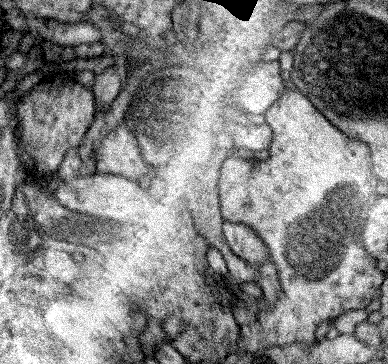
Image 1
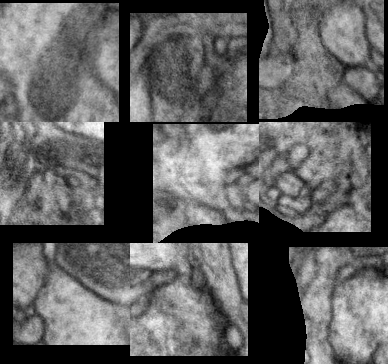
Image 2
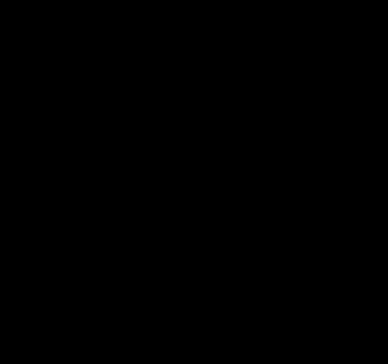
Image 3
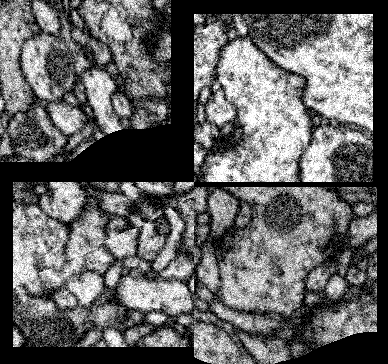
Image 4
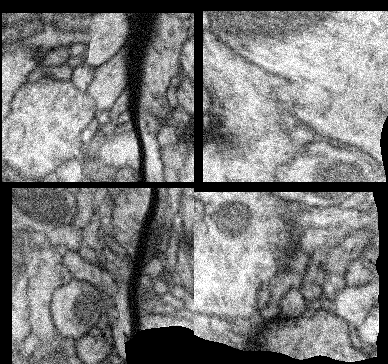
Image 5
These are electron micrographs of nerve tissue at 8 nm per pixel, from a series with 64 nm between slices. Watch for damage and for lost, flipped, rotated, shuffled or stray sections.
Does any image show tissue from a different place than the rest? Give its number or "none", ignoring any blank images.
none

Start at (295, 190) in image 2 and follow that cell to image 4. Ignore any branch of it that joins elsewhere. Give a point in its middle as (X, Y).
(122, 105)

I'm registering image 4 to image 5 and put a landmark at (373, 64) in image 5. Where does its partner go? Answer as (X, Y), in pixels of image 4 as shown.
(360, 57)

